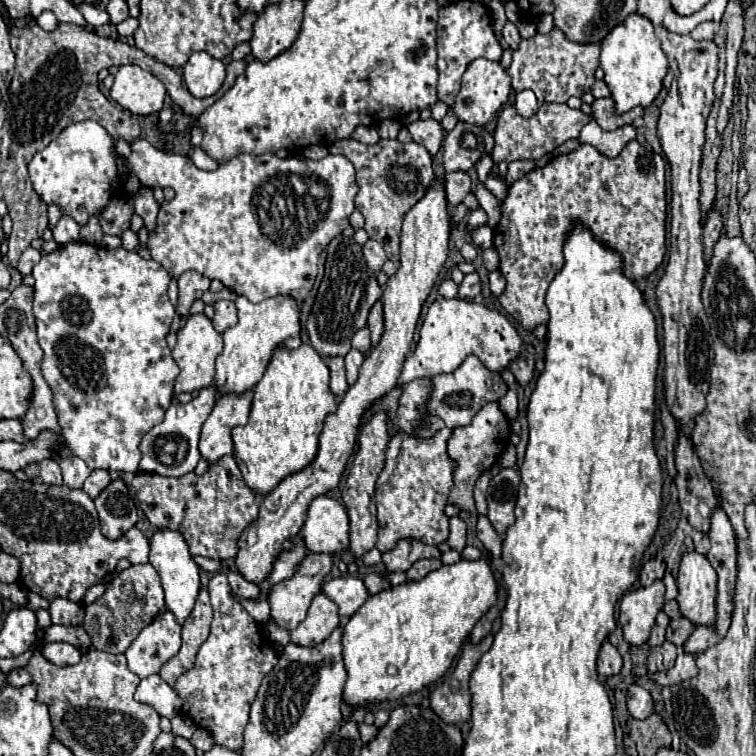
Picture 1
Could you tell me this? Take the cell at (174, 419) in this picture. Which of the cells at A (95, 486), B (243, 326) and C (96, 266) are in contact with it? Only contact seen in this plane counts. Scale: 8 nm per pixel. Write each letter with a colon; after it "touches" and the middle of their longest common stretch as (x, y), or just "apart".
A: apart
B: touches (214, 390)
C: touches (147, 432)

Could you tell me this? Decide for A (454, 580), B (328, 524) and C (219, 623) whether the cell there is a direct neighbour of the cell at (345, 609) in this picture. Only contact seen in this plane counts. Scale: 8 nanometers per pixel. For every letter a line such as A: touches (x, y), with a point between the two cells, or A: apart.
A: touches (358, 609)
B: apart
C: apart

